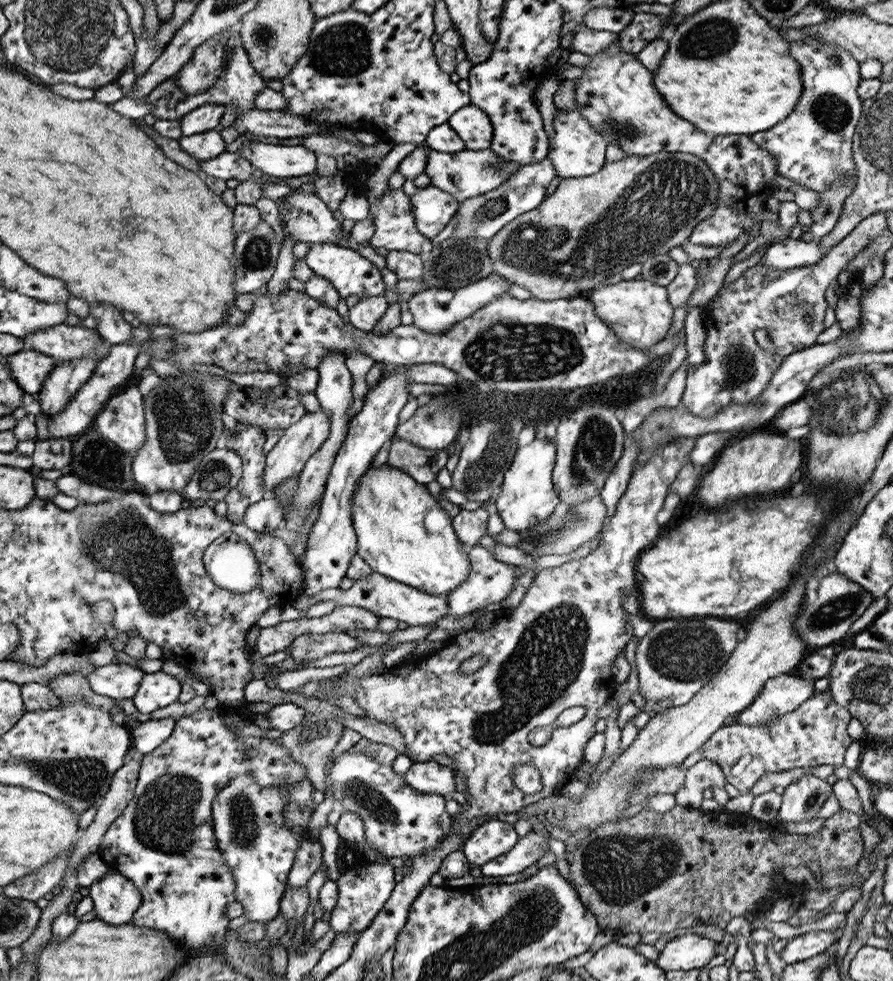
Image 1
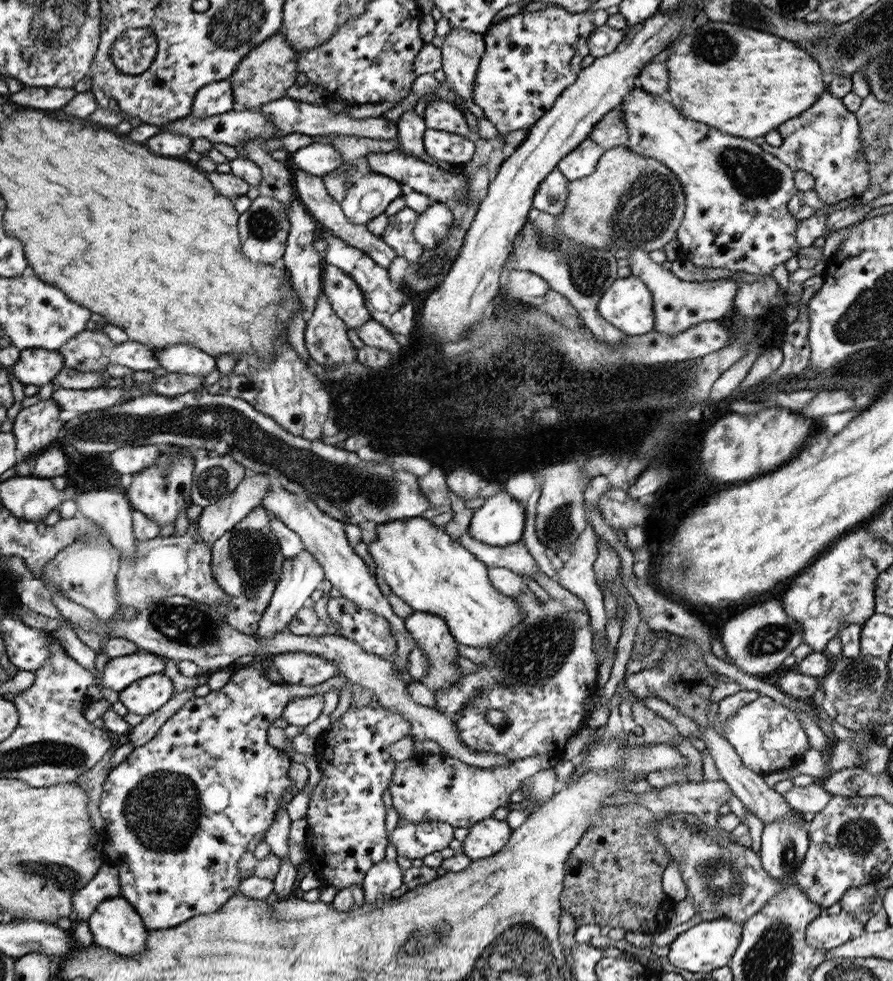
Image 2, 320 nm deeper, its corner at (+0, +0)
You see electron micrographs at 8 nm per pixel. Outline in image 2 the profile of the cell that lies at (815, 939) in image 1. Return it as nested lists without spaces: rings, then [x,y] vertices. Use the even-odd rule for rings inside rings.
[[[848,911],[832,915],[823,912],[808,925],[806,942],[814,948],[828,951],[862,935],[864,928],[862,922],[851,917]]]

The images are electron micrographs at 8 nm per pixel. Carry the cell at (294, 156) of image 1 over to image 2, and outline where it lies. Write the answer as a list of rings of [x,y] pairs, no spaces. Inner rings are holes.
[[[327,141],[299,148],[290,154],[289,162],[296,168],[319,177],[344,166],[340,152]]]

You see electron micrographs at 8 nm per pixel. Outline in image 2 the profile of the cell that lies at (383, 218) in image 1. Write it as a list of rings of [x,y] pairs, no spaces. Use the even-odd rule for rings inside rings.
[[[405,207],[389,217],[388,225],[381,234],[384,242],[392,246],[398,255],[404,256],[409,263],[416,262],[424,252],[422,243],[415,239],[414,228],[419,214]]]

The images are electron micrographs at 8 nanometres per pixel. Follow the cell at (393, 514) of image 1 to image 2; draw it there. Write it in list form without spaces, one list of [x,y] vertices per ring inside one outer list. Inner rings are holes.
[[[415,517],[378,524],[377,536],[368,546],[372,561],[376,565],[375,575],[382,576],[392,593],[402,599],[410,608],[446,621],[449,633],[455,641],[466,646],[492,647],[524,620],[524,612],[519,604],[508,598],[491,583],[490,572],[482,562],[467,550],[458,540],[453,540],[440,530],[431,519]]]

